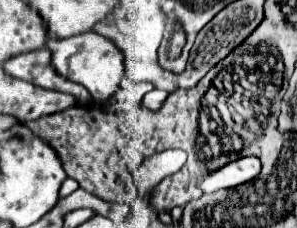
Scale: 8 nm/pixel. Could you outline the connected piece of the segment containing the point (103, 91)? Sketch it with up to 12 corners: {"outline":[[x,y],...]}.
{"outline":[[89,32],[49,40],[51,66],[105,102],[125,76],[123,54]]}

